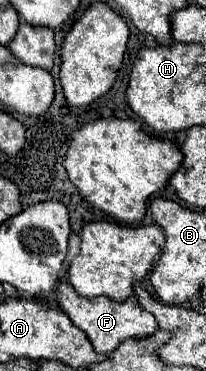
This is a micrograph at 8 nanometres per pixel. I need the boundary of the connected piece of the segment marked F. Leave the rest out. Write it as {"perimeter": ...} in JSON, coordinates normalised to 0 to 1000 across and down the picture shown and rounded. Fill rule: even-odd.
{"perimeter":[[[306,757],[277,774],[277,811],[286,811],[296,833],[335,849],[354,876],[374,876],[393,892],[422,898],[422,908],[451,925],[451,941],[471,951],[539,951],[607,914],[694,914],[694,908],[723,908],[752,892],[772,892],[762,865],[675,822],[655,795],[636,795],[597,817],[539,811],[519,801],[393,801],[364,790],[345,763]]]}

